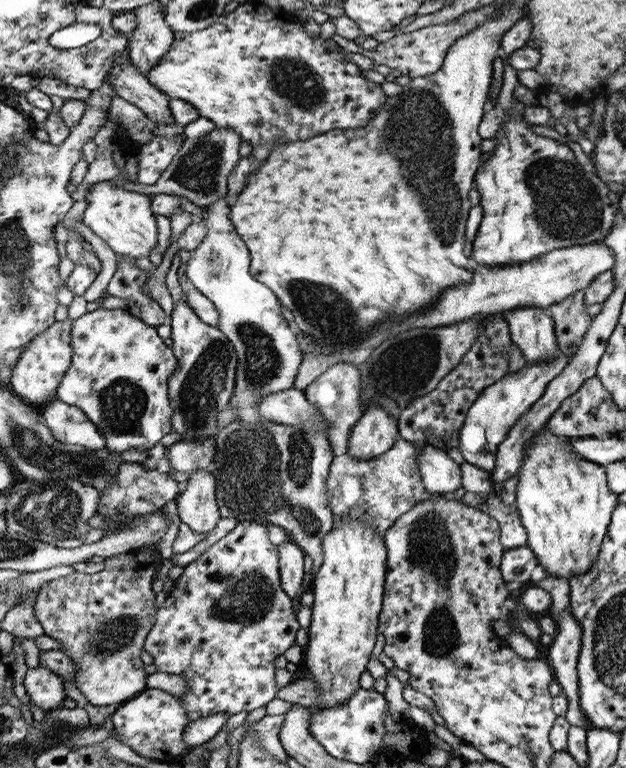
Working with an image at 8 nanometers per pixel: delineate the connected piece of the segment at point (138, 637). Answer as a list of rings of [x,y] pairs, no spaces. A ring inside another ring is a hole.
[[[155,545],[130,550],[104,560],[105,568],[100,572],[86,574],[75,570],[70,576],[47,582],[40,590],[36,607],[45,635],[64,646],[64,652],[77,666],[74,684],[94,706],[126,703],[146,688],[148,674],[142,654],[146,654],[145,638],[157,624],[156,593],[151,584],[162,560]]]

